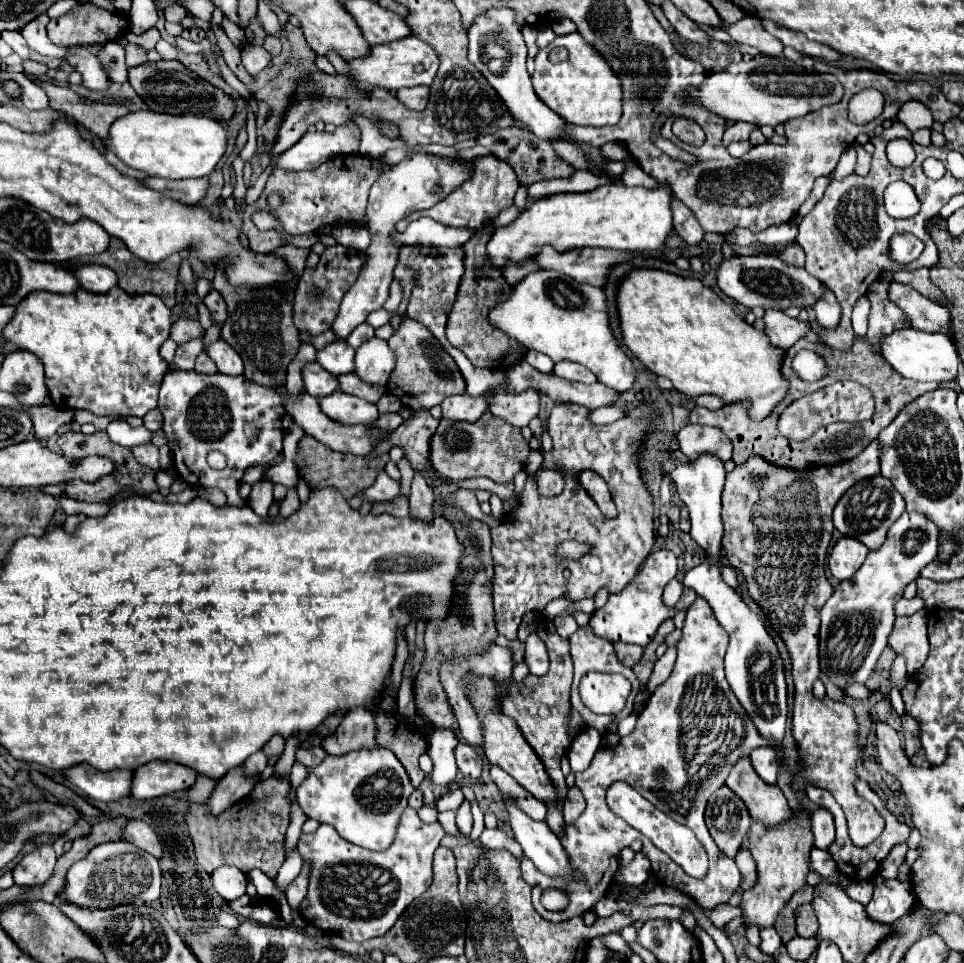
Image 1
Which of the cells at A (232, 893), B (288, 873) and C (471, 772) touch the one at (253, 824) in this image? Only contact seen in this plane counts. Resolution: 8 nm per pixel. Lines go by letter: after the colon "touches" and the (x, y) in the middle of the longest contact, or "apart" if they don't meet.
A: touches (229, 865)
B: touches (281, 865)
C: apart

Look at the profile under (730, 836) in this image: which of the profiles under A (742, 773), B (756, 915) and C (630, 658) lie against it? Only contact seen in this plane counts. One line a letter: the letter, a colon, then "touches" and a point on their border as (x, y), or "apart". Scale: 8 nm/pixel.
A: touches (740, 799)
B: touches (748, 831)
C: apart

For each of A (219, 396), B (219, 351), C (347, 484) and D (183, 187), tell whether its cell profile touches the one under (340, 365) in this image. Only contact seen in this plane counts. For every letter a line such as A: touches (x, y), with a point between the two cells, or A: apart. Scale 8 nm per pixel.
A: apart
B: apart
C: apart
D: apart

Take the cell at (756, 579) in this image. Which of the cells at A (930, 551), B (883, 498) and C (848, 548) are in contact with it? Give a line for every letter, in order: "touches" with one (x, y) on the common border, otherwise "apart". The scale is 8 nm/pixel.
A: touches (819, 629)
B: touches (844, 493)
C: touches (826, 559)

